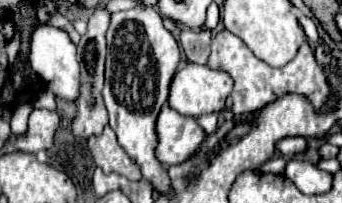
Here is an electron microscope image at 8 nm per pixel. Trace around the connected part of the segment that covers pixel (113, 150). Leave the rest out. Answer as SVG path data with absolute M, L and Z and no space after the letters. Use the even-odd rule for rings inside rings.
M109 125L103 129L101 135L89 137L89 151L91 151L97 167L101 167L105 173L119 173L119 175L127 177L129 181L141 179L139 167L123 151L123 147L119 145L119 141L115 137L115 131Z

